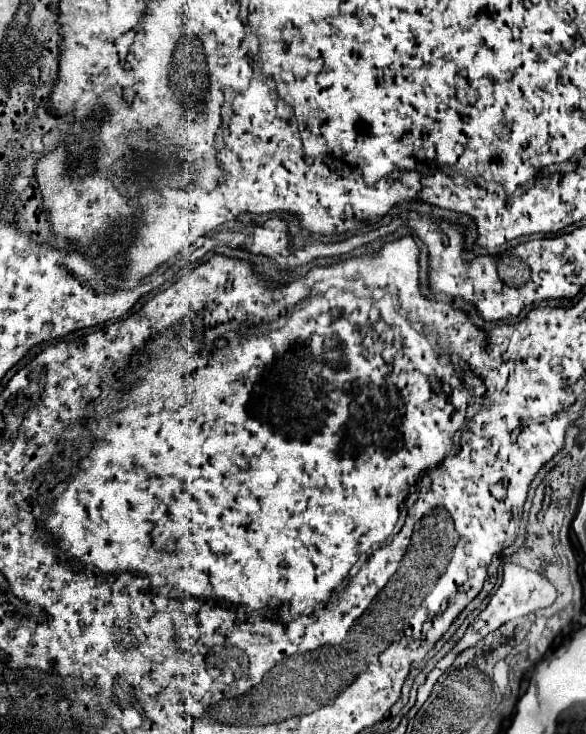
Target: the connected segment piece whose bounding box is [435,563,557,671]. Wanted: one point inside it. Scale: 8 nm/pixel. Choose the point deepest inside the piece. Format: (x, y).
(522, 591)

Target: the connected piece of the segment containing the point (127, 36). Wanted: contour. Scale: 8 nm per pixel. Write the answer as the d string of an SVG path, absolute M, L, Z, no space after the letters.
M131 30L125 33L124 35L122 35L116 41L116 47L118 50L118 54L119 54L119 58L122 66L124 66L124 64L126 63L126 56L133 43L134 37L135 37L135 32Z

